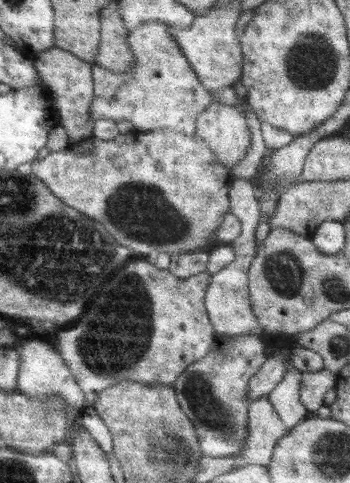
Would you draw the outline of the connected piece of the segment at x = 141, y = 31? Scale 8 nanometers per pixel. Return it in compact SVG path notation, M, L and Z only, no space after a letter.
M145 22L139 28L128 33L127 42L132 50L132 64L130 70L124 74L116 74L100 64L91 63L94 78L94 97L91 103L90 119L107 119L129 121L137 131L175 131L186 135L196 134L197 117L211 103L214 98L225 104L241 104L246 114L246 123L250 128L251 144L245 157L231 170L234 178L253 179L258 174L259 161L271 155L270 148L263 140L261 123L257 115L244 104L237 93L225 88L215 94L207 92L189 61L182 55L179 45L170 28L163 22Z

